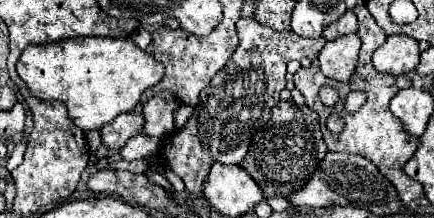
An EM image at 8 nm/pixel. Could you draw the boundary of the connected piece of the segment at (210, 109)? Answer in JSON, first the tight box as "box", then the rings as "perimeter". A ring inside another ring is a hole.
{"box":[162,18,326,194],"perimeter":[[[240,18],[236,28],[240,46],[234,50],[228,64],[200,92],[200,102],[184,124],[186,128],[166,138],[162,146],[162,156],[170,170],[176,172],[184,180],[186,190],[194,194],[202,192],[202,184],[214,162],[240,164],[246,156],[250,136],[270,120],[270,110],[286,88],[286,64],[302,58],[314,60],[326,44],[324,38],[302,38],[292,30],[278,32],[266,28],[254,18]]]}

